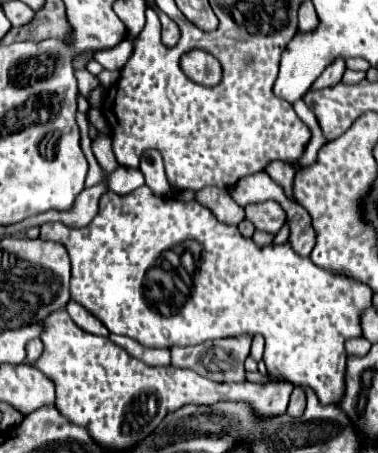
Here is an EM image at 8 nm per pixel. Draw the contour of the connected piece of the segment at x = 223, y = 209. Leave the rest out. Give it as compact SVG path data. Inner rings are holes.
M205 187L195 193L194 199L210 208L220 222L238 224L240 220L245 219L244 208L234 202L234 198L230 196L230 192L226 188Z

